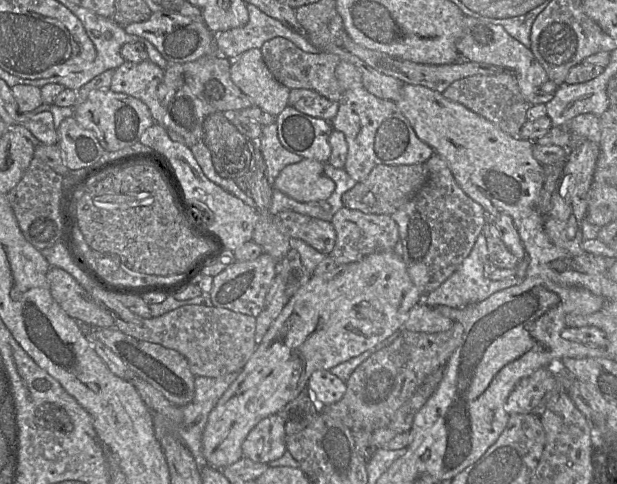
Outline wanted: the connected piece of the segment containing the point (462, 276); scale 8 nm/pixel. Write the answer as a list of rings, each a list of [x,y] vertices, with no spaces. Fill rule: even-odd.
[[[481,232],[477,237],[471,252],[462,261],[456,271],[438,288],[427,295],[424,295],[423,301],[421,302],[428,304],[431,307],[445,305],[452,308],[463,308],[467,305],[484,301],[495,292],[509,288],[523,281],[523,279],[518,278],[517,275],[497,281],[486,278],[484,274],[486,262],[491,261],[489,260],[486,238],[483,232]]]

